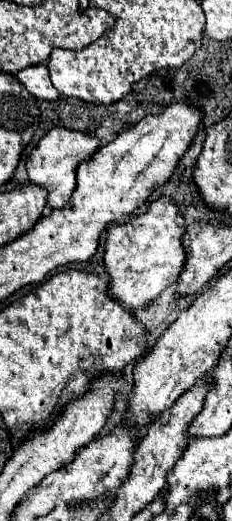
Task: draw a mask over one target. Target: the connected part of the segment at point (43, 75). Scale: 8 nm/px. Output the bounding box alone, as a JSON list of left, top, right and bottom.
[16,64,58,100]

